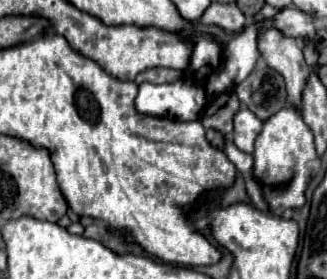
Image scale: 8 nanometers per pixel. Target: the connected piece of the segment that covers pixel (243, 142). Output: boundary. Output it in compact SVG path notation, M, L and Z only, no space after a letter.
M241 107L241 111L237 111L235 115L235 129L233 129L233 143L243 151L243 153L253 153L253 143L255 137L259 137L263 129L263 123L247 109Z

